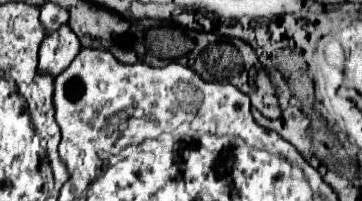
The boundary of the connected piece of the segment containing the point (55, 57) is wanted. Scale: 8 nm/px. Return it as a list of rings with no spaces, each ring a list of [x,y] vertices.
[[[62,26],[60,30],[48,34],[46,42],[42,42],[40,46],[40,72],[50,76],[60,74],[76,58],[78,48],[80,42],[76,34],[70,30],[70,26]]]

